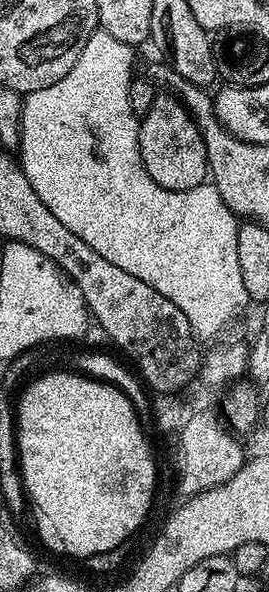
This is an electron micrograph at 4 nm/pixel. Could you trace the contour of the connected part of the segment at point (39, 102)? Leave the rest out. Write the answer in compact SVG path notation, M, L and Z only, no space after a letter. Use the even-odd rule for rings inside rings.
M99 30L84 42L76 66L72 66L60 82L52 82L52 86L44 86L44 90L25 93L20 163L28 182L32 182L32 190L36 190L44 206L48 206L76 238L84 238L96 254L176 302L176 306L184 310L184 318L188 318L194 333L203 341L210 340L220 335L245 310L246 304L251 303L237 257L240 224L213 183L183 192L168 190L157 184L143 166L138 141L140 118L132 114L132 105L128 102L130 81L136 76L134 52L131 45Z

